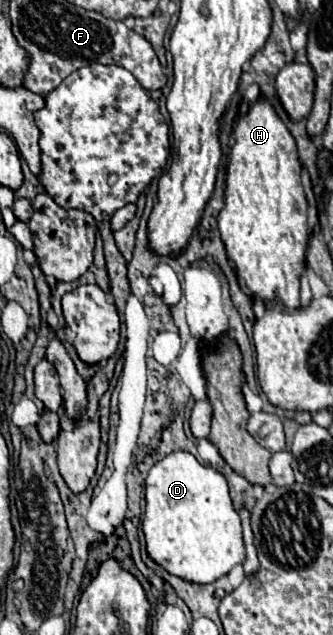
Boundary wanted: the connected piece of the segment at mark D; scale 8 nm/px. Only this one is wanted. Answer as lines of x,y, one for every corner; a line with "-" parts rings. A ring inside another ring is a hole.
174,451
156,463
146,479
146,509
142,519
148,555
168,573
194,583
212,583
224,577
236,563
244,563
246,549
242,541
240,517
232,507
226,479
212,467
200,465
194,455

